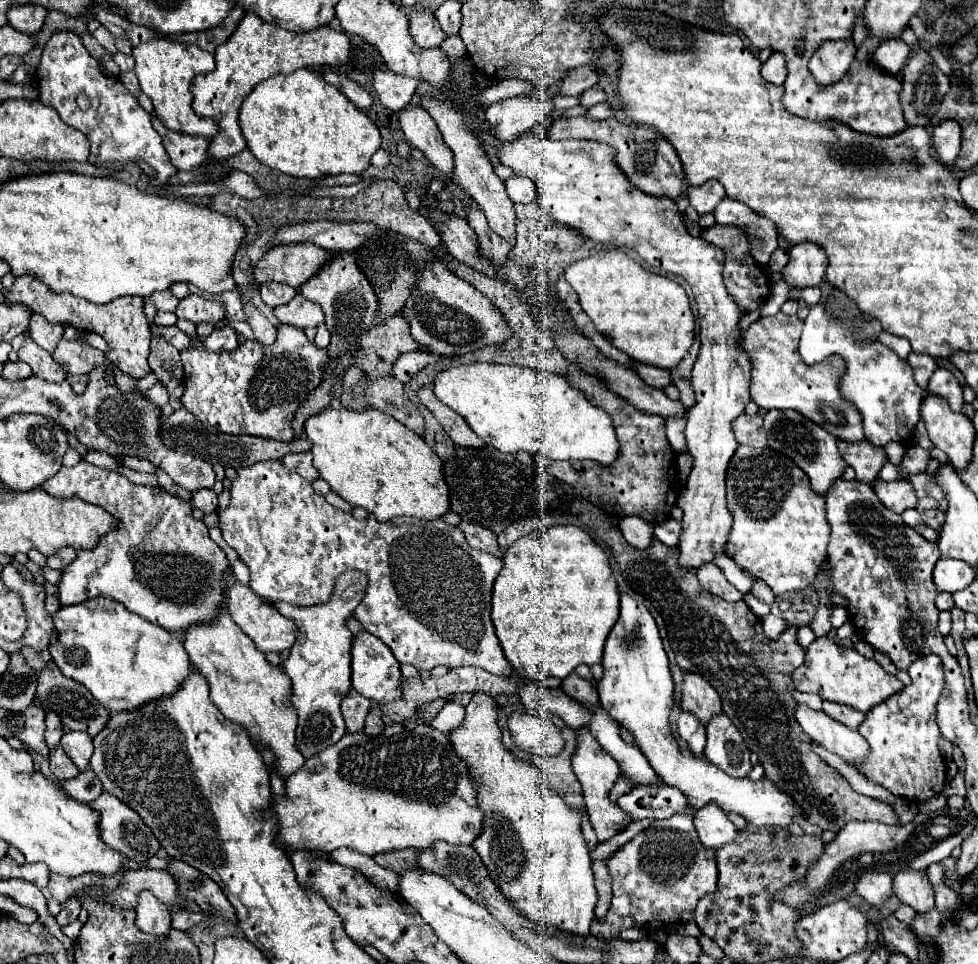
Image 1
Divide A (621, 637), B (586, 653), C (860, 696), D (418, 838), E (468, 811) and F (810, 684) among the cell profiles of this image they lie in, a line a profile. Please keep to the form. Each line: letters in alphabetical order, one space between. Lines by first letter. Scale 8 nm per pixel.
A
B
C F
D E

